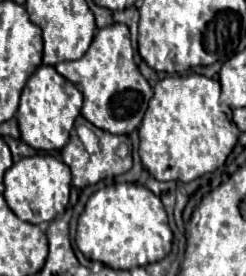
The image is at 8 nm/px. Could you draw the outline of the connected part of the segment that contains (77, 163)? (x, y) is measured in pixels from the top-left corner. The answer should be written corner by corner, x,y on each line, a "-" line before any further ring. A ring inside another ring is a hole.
78,116
76,126
74,126
74,130
72,130
72,134
70,134
70,142
62,148
62,160
64,160
64,164
68,164
70,170
72,170
72,184
74,184
76,188
84,188
84,186
96,184
96,182
102,180
102,178
118,176
118,174
128,172
128,170
132,168
132,154
130,154
130,152
132,152
132,144
130,144
128,136
110,134
110,132
106,132
106,130
100,130
100,128
92,126
92,124
86,122
82,116
-
80,124
86,124
94,134
98,134
100,150
98,150
96,154
88,154
88,152
84,150
82,142
80,142
80,138
78,138
78,134
76,134
76,128
78,128

